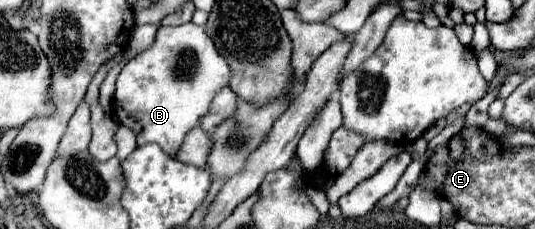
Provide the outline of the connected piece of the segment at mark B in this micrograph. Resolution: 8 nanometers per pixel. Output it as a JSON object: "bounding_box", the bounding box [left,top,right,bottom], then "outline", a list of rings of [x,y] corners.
{"bounding_box":[115,23,231,155],"outline":[[[193,23],[159,27],[155,43],[133,57],[117,77],[115,117],[137,135],[137,145],[157,143],[167,155],[175,155],[189,129],[199,125],[211,97],[229,83],[231,69],[219,57],[205,27]]]}

